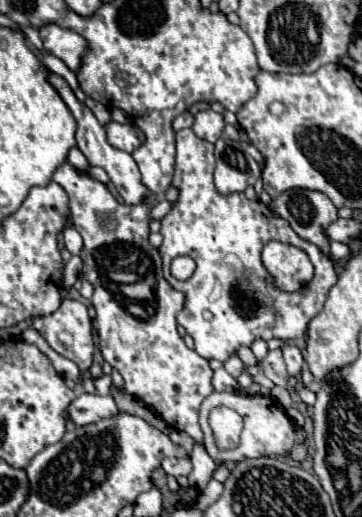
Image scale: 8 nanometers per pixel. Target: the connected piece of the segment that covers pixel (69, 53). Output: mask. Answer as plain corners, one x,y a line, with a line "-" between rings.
44,25
40,29
40,39
50,55
62,59
72,71
78,71
78,61
86,51
86,41
82,41
78,33
58,25

